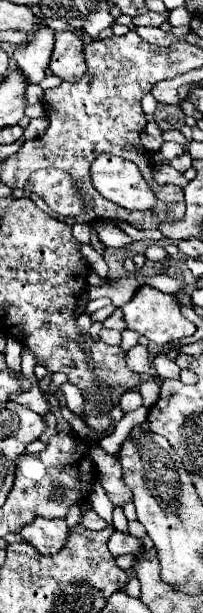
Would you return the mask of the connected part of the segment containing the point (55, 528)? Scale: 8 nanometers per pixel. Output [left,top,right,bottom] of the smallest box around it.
[20,519,68,555]

